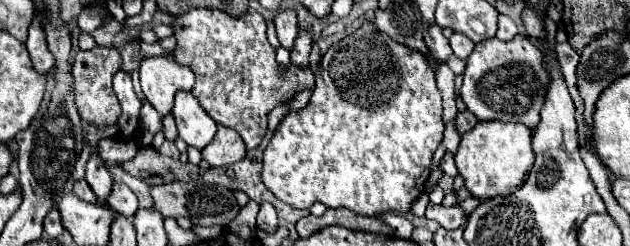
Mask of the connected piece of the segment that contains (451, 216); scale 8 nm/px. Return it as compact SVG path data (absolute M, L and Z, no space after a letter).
M431 202L427 206L425 215L431 220L437 220L447 230L455 230L455 228L467 226L467 218L469 218L469 214L465 214L465 210L461 210L461 206L445 208L445 206L435 206Z

